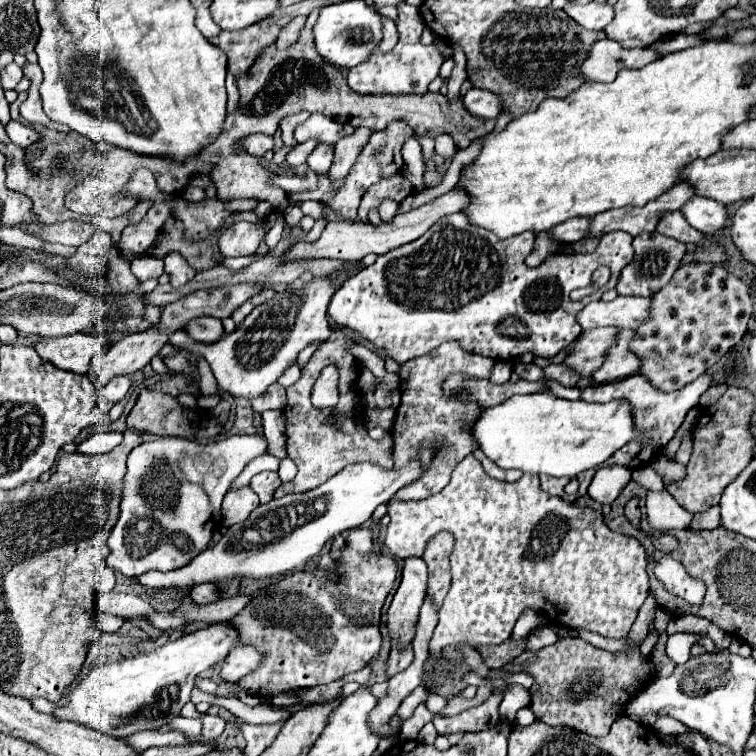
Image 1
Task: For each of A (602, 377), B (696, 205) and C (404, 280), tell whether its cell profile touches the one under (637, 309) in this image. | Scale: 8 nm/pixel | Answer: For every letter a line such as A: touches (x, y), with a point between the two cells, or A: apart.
A: touches (628, 328)
B: apart
C: touches (581, 310)

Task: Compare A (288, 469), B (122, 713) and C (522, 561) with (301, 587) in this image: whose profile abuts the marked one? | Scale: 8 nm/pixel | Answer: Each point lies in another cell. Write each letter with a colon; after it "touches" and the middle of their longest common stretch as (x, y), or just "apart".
A: apart
B: touches (237, 631)
C: touches (390, 554)

